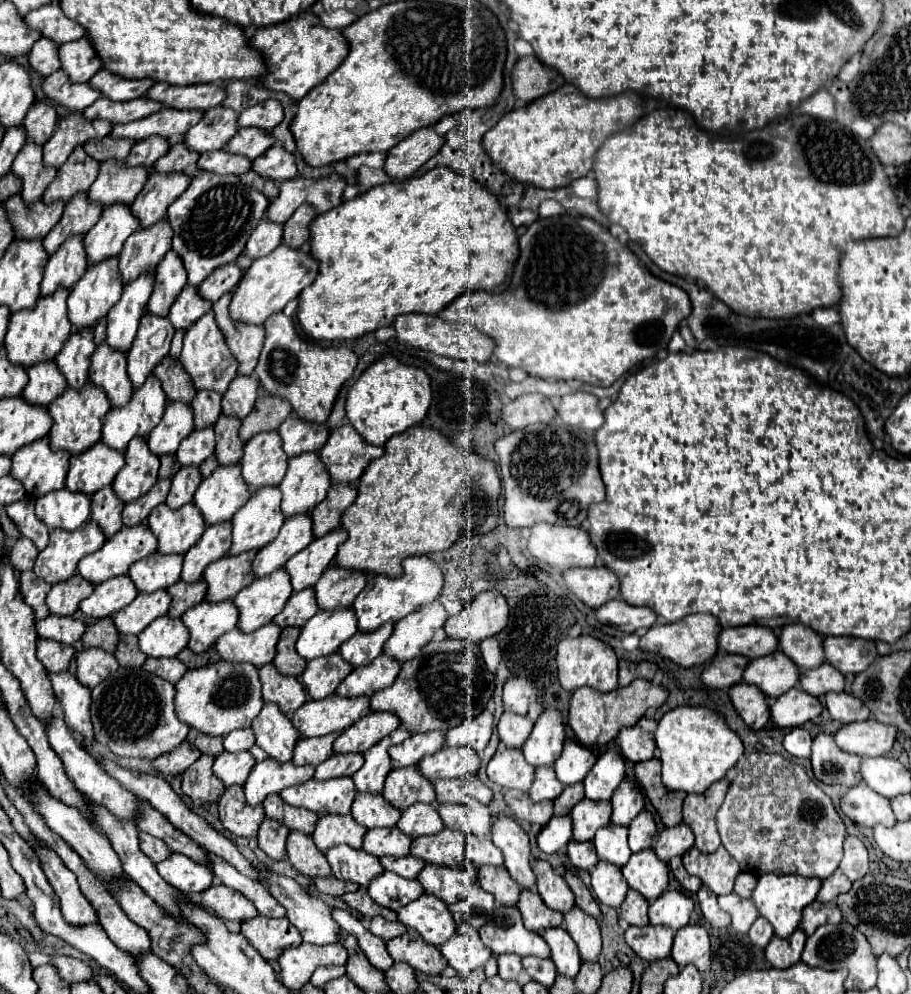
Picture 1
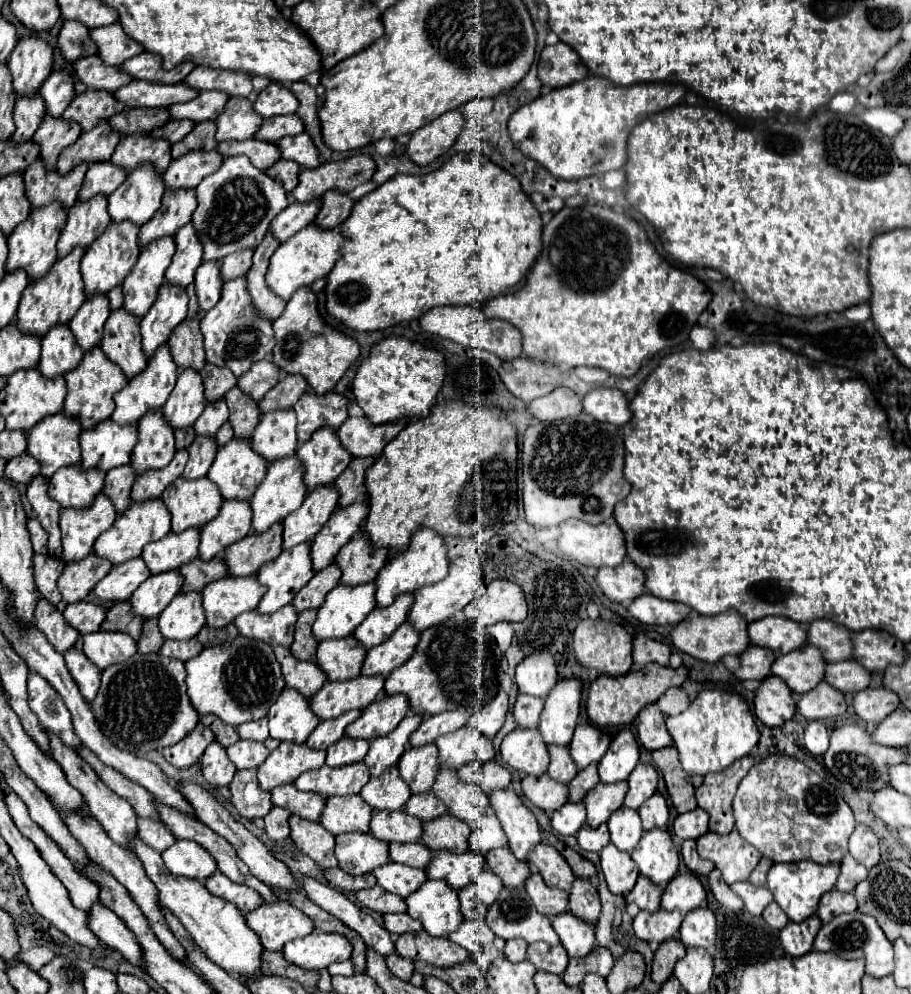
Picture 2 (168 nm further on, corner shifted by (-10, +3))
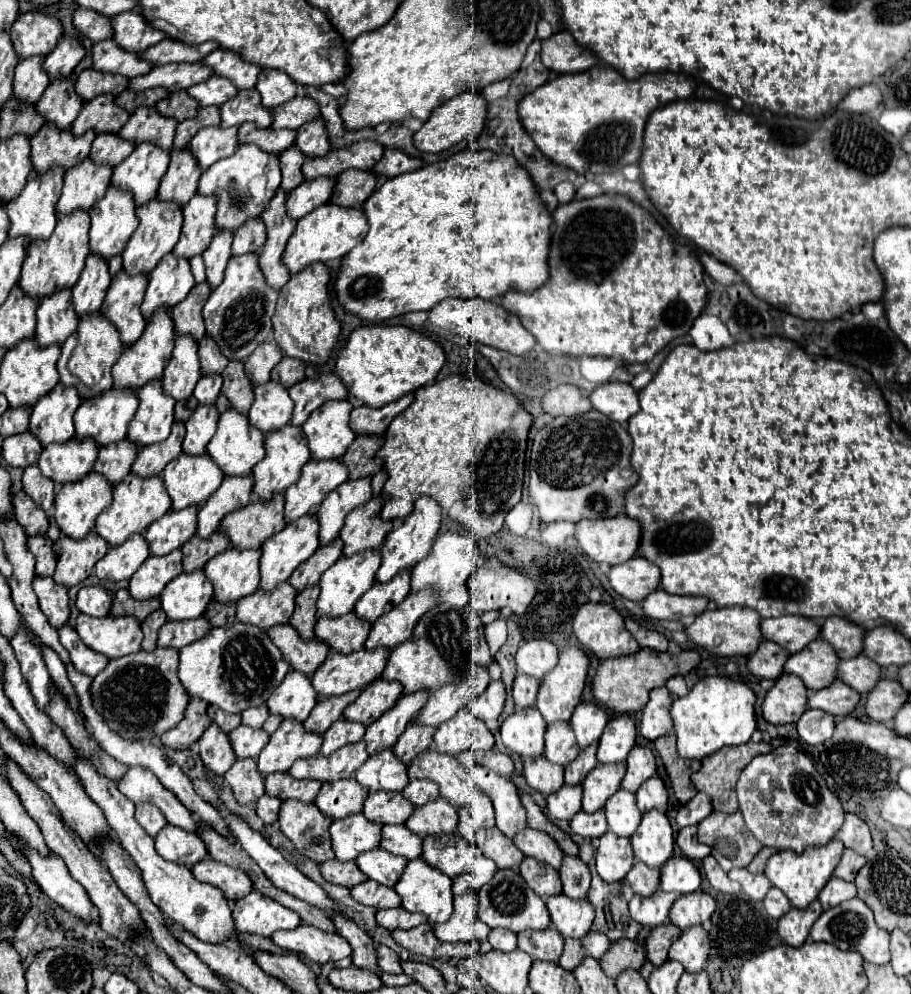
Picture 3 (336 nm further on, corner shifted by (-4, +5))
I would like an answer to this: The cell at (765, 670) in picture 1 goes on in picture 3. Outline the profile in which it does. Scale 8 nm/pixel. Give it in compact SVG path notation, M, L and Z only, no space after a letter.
M818 638L810 642L802 652L792 654L784 670L802 678L808 690L822 690L836 680L838 662L840 658L836 656L834 648L826 640Z

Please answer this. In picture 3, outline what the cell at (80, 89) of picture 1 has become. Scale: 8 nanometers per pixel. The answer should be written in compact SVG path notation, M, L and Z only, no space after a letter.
M112 38L102 40L92 48L92 60L94 60L92 68L122 74L128 78L144 76L146 72L152 70L152 64L142 60L138 52L124 52L118 44L114 44Z

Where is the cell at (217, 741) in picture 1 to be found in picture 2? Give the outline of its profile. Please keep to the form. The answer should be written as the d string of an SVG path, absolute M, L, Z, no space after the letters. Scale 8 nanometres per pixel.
M208 714L208 716L202 716L200 722L214 732L216 742L220 742L222 746L230 746L230 744L234 744L234 742L238 740L236 728L232 728L232 726L224 724L224 722L220 722L220 718L216 718L216 716L210 716L210 714Z

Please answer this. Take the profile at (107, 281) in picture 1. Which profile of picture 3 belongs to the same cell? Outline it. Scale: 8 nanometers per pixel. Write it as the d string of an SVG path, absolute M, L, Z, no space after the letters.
M108 186L104 198L100 198L90 208L92 228L90 228L90 252L106 256L108 260L122 252L126 240L132 236L138 226L134 214L136 202L134 196L124 188Z

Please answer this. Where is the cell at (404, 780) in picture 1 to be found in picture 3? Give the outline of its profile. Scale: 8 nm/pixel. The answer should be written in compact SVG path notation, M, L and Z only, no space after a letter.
M412 720L406 730L400 734L396 746L394 746L394 752L398 754L398 758L404 762L404 764L410 764L412 758L418 754L418 752L424 752L430 748L432 744L432 736L434 736L436 728L434 726L426 726L426 724L420 724L416 720Z

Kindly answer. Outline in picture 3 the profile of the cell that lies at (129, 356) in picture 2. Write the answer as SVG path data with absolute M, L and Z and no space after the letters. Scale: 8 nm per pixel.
M120 268L112 278L106 300L100 308L100 312L118 328L124 344L134 344L134 340L138 340L138 336L144 332L146 320L140 312L140 304L144 300L146 286L146 274L130 276L124 272L124 268Z

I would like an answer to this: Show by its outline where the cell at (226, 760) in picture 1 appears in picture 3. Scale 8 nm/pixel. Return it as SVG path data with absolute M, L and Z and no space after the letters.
M238 726L230 732L230 742L236 752L236 758L258 758L260 750L266 746L268 732L264 728Z

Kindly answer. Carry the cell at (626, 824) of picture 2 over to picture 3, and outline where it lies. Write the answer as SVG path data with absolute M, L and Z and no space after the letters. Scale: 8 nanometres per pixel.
M620 788L616 794L608 798L604 808L606 808L606 818L608 818L608 828L612 832L626 838L630 838L636 832L642 812L638 810L636 796L632 792L626 792Z

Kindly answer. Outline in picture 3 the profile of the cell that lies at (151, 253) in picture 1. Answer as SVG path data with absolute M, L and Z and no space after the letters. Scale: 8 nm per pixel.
M188 146L178 152L170 152L170 166L158 188L160 200L174 200L184 206L186 200L196 194L200 176L202 170L198 168L198 160L192 156Z

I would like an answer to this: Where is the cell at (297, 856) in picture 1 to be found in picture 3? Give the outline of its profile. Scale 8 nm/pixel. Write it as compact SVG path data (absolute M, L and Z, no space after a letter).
M284 800L280 806L278 824L282 834L294 844L294 848L322 864L334 858L332 840L330 840L330 824L332 818L324 816L316 804L300 804L298 800Z

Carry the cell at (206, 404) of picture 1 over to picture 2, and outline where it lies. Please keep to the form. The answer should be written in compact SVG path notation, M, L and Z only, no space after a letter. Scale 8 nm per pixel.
M206 364L200 376L204 380L204 396L208 402L224 398L224 394L236 386L236 376L230 370L220 370L218 366Z

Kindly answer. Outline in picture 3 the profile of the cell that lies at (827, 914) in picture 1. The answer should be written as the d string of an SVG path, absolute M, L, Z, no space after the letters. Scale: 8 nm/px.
M830 878L830 882L822 888L818 900L822 902L822 908L834 908L844 900L850 900L856 896L856 886L854 882L846 882L840 878Z

